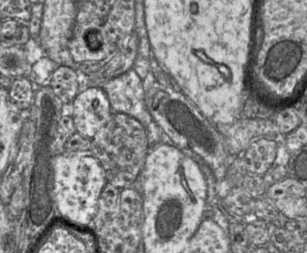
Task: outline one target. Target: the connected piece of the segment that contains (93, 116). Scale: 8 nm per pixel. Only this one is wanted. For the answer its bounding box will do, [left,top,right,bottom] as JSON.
[72,86,112,139]

